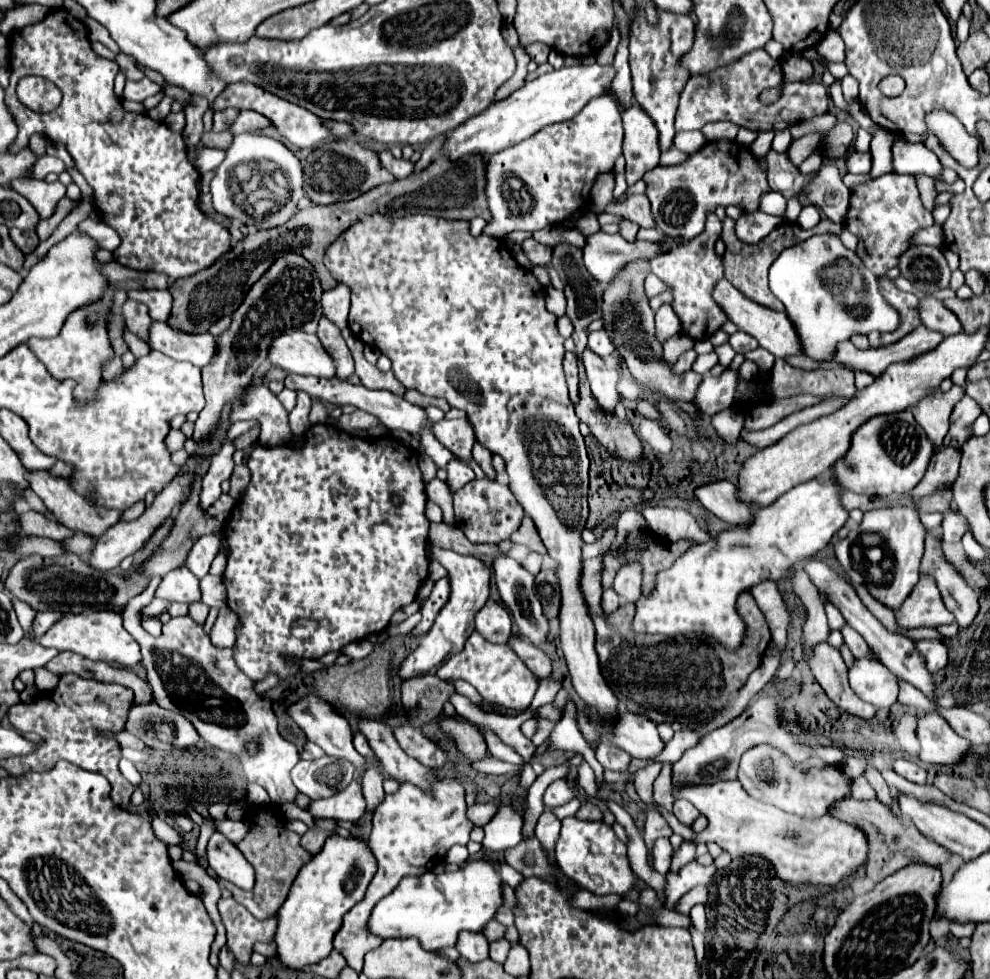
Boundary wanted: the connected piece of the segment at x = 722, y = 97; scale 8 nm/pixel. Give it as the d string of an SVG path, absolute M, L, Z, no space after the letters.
M764 49L740 57L730 69L718 69L712 77L690 77L680 93L680 107L676 113L676 131L702 129L710 121L730 121L752 131L776 131L788 129L800 121L814 119L828 111L828 91L816 81L798 81L782 85L782 97L774 105L762 105L758 95L768 87L782 85L780 61L774 61Z

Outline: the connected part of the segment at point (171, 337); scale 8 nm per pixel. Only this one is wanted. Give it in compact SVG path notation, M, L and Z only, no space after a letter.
M152 323L150 349L156 349L176 361L188 361L196 367L208 365L216 357L218 341L214 335L190 335L172 329L168 323Z

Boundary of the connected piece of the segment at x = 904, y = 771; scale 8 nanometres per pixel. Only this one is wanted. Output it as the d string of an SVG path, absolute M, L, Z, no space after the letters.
M900 759L900 761L894 763L894 769L896 769L896 773L900 773L902 777L906 777L908 781L914 781L914 783L918 783L918 785L924 785L924 783L926 783L928 773L926 773L926 769L924 769L922 765L916 765L916 763L912 763L912 761Z

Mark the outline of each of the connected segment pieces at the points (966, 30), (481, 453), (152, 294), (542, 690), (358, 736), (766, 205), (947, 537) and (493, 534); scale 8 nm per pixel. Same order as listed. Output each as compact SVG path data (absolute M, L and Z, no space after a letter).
M962 12L962 15L960 15L960 19L956 24L956 37L959 42L963 43L964 41L966 41L970 33L970 26L971 22Z
M476 443L472 457L474 457L474 461L482 467L484 473L490 473L490 471L492 471L492 453L490 453L486 447L482 447L480 443Z
M128 291L128 297L148 305L150 317L154 321L166 321L172 307L172 297L168 291Z
M552 677L542 679L542 681L540 681L540 687L538 687L538 691L536 691L534 699L532 699L532 709L540 707L540 705L544 705L544 703L548 703L548 701L552 701L552 699L556 697L558 689L560 689L560 683L556 683Z
M358 731L358 733L354 733L354 747L356 747L356 751L362 755L362 757L370 757L372 755L372 749L368 747L368 741L366 741L366 737Z
M778 191L766 193L762 197L762 201L760 201L760 211L768 213L768 215L776 215L780 219L786 219L784 217L784 213L786 213L786 199L784 199L784 195L778 193Z
M946 513L946 519L942 523L942 541L958 541L966 529L968 523L962 517L956 517L954 513Z
M474 479L466 483L462 489L454 491L454 513L456 513L456 525L464 531L464 535L472 543L500 543L510 539L510 535L520 527L520 521L524 517L522 505L514 497L514 493L500 485L498 481L490 479Z

